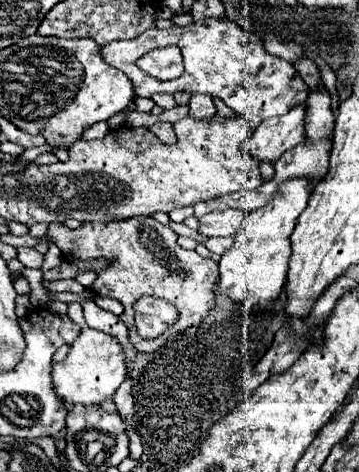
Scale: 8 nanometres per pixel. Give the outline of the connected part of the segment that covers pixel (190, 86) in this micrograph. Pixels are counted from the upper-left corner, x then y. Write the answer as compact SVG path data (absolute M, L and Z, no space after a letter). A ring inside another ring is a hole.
M205 19L199 23L191 23L187 27L171 27L167 31L149 29L141 33L137 39L113 41L101 49L103 59L123 71L135 89L137 97L153 97L155 93L209 93L213 97L221 97L235 113L243 117L275 117L285 115L299 103L307 99L309 87L305 87L303 79L297 75L295 67L289 61L269 55L263 49L261 39L247 37L245 31L231 23L219 19ZM175 44L185 57L185 73L173 81L161 81L137 67L137 60L150 50Z

